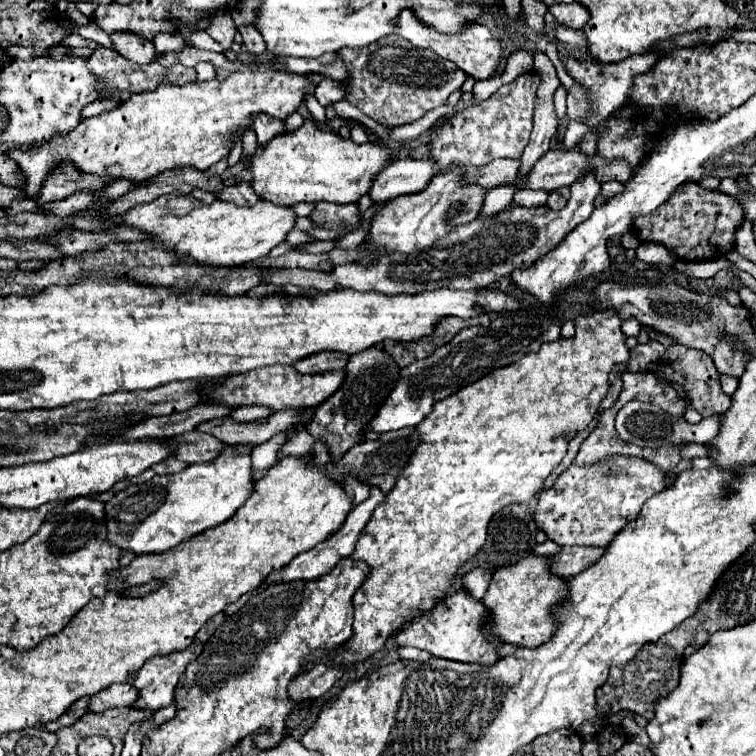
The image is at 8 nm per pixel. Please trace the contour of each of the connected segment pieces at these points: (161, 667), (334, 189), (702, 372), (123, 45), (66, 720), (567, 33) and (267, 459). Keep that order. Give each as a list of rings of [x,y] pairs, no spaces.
[[[217,614],[213,616],[213,620],[209,620],[209,624],[205,624],[205,628],[201,628],[201,632],[197,632],[193,644],[183,650],[183,652],[173,652],[169,656],[157,656],[157,660],[147,660],[139,670],[137,674],[133,674],[133,680],[131,684],[137,688],[139,696],[137,700],[133,702],[133,708],[147,708],[147,710],[157,710],[157,708],[163,708],[163,706],[169,706],[173,702],[173,692],[177,688],[177,682],[179,682],[179,676],[185,672],[187,664],[191,660],[195,660],[199,654],[201,654],[201,648],[205,646],[205,642],[209,640],[209,636],[225,622],[225,614]]]
[[[311,120],[293,132],[275,136],[269,144],[259,146],[249,156],[249,172],[253,174],[253,190],[277,206],[293,206],[299,202],[333,202],[357,204],[371,188],[373,176],[385,168],[393,152],[377,142],[355,144],[333,132],[319,130]]]
[[[671,344],[665,352],[665,356],[659,360],[661,370],[657,372],[657,376],[665,376],[669,382],[679,382],[683,384],[693,408],[703,416],[721,416],[729,410],[731,406],[731,398],[727,394],[723,394],[721,386],[719,386],[719,372],[713,366],[713,360],[695,348],[685,348],[683,344]]]
[[[117,32],[111,34],[113,46],[121,56],[137,62],[137,64],[151,64],[155,60],[155,48],[151,42],[147,42],[143,36],[133,36],[129,32]]]
[[[85,698],[77,700],[77,702],[69,708],[69,712],[65,712],[65,716],[59,716],[57,720],[53,720],[53,724],[43,724],[43,728],[45,728],[45,730],[49,730],[49,732],[57,732],[57,730],[59,730],[59,728],[63,728],[63,726],[75,724],[83,714],[87,714],[87,712],[89,712],[87,704],[89,704],[89,702],[87,702]]]
[[[557,24],[557,40],[567,42],[567,44],[577,44],[577,46],[587,44],[583,30],[571,30],[571,28],[565,28],[561,24]]]
[[[281,432],[281,434],[273,436],[273,440],[267,440],[265,444],[253,448],[253,470],[265,470],[275,464],[277,450],[285,442],[285,436],[287,436],[287,432]]]

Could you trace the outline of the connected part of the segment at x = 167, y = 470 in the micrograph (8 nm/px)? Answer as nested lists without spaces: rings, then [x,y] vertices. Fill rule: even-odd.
[[[173,456],[154,464],[151,468],[158,475],[175,474],[183,471],[189,466],[188,463],[180,461]]]

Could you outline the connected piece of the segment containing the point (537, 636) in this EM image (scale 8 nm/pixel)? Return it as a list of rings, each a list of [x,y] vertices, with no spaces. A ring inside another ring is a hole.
[[[525,556],[515,564],[501,566],[481,598],[489,612],[489,632],[503,644],[533,648],[545,644],[557,630],[551,608],[567,596],[567,584],[549,572],[549,558]]]

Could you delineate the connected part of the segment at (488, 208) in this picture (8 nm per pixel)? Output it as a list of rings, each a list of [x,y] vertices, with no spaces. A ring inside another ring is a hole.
[[[511,184],[489,190],[487,196],[485,196],[485,204],[483,204],[481,216],[495,216],[497,212],[509,208],[511,202],[513,202],[513,194],[515,192],[517,192],[517,188],[513,188]]]

